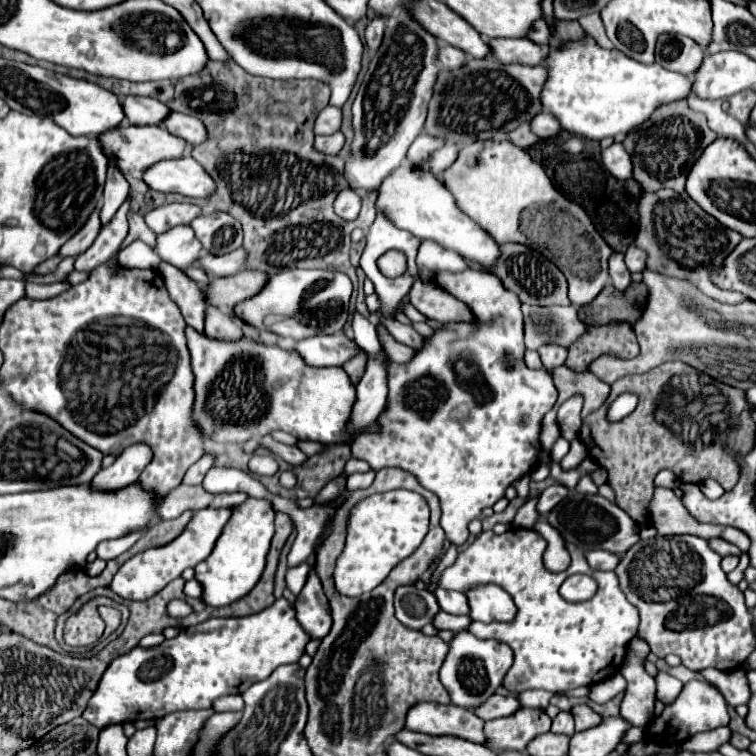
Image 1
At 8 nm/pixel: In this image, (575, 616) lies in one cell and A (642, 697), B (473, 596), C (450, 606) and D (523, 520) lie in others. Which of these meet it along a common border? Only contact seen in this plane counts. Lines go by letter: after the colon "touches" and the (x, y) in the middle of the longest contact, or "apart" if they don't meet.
A: touches (623, 663)
B: touches (505, 592)
C: touches (451, 590)
D: touches (521, 528)

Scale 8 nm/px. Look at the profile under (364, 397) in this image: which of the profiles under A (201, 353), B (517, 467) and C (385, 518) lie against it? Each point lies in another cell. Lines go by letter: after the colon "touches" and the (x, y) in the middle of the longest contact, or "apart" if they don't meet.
A: touches (350, 412)
B: touches (386, 390)
C: apart

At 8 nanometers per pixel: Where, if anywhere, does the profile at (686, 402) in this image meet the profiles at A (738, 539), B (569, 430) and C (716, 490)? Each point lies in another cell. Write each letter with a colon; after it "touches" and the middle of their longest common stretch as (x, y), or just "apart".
A: touches (648, 503)
B: touches (579, 427)
C: touches (715, 480)

